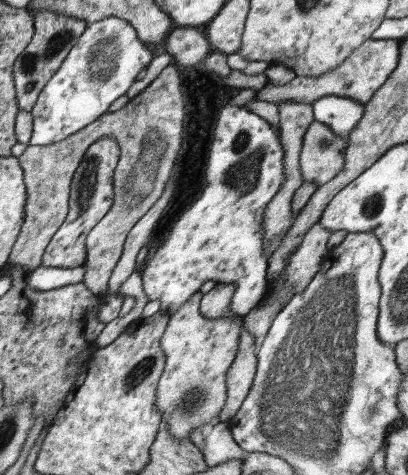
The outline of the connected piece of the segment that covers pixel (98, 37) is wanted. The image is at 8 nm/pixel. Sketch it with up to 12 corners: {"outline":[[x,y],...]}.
{"outline":[[129,21],[88,24],[32,108],[29,145],[98,120],[147,69]]}

